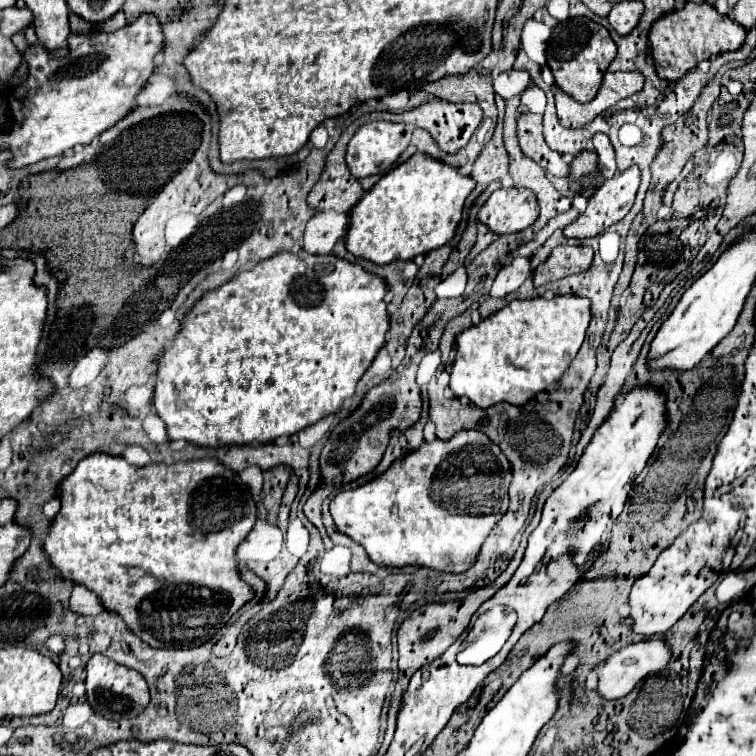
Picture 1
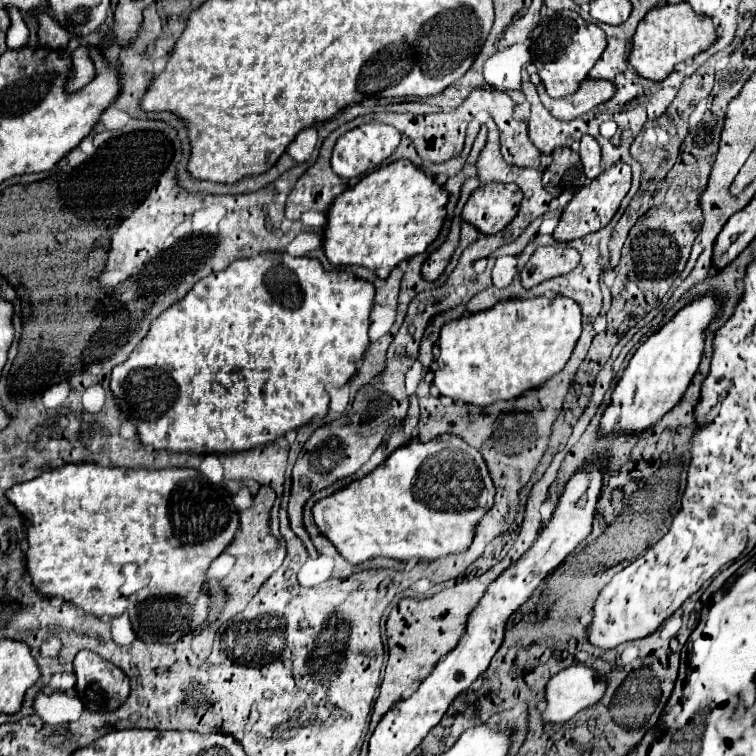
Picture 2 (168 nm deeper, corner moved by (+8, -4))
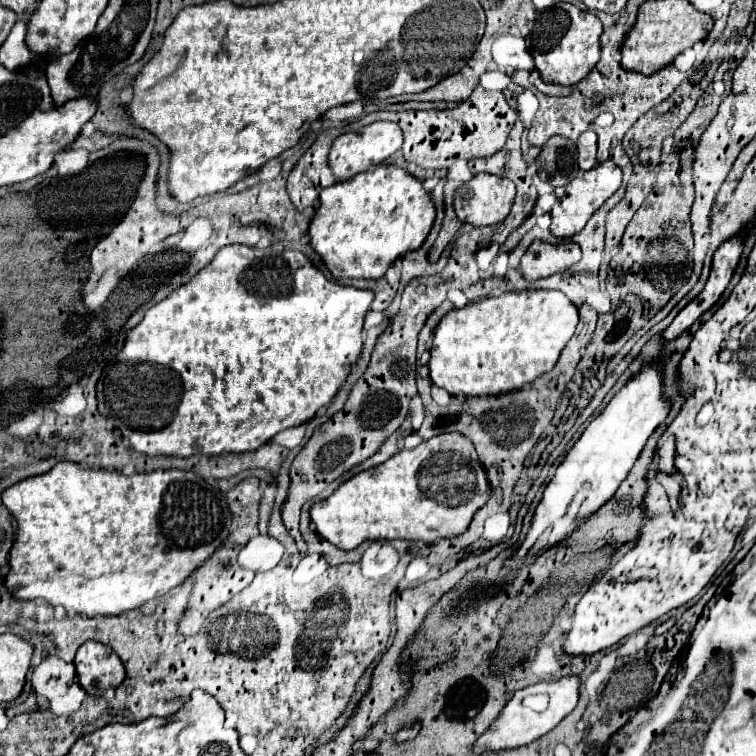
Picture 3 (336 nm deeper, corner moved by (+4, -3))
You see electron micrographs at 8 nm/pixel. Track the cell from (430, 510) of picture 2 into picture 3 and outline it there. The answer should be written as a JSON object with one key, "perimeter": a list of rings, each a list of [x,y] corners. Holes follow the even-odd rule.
{"perimeter":[[[448,433],[444,437],[448,439],[448,447],[440,447],[438,435],[430,441],[420,443],[416,449],[402,449],[382,465],[362,471],[342,483],[328,499],[314,503],[310,509],[310,519],[316,527],[316,533],[344,551],[356,549],[364,541],[406,539],[432,545],[440,539],[452,539],[462,535],[468,529],[472,515],[488,501],[490,483],[480,461],[470,453],[462,453],[456,447],[452,449]]]}

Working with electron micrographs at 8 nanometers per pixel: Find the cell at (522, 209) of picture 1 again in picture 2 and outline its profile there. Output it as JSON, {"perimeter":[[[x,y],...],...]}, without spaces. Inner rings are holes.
{"perimeter":[[[484,184],[472,192],[462,218],[482,234],[502,232],[520,210],[522,192],[516,184]]]}

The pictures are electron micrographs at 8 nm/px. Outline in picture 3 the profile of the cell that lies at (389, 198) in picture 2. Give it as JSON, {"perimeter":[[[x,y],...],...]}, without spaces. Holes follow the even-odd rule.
{"perimeter":[[[380,165],[326,187],[320,193],[320,207],[310,221],[308,237],[334,279],[380,279],[396,259],[424,243],[434,217],[436,207],[430,193],[416,177],[400,167]]]}

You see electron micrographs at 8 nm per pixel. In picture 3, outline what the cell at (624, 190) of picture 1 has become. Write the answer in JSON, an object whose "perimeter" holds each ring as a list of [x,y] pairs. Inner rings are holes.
{"perimeter":[[[604,161],[598,163],[596,167],[592,167],[592,171],[584,171],[582,175],[578,175],[576,179],[572,179],[566,185],[566,193],[562,199],[558,199],[558,203],[552,207],[550,215],[552,215],[552,225],[550,225],[550,233],[554,237],[572,237],[574,233],[578,233],[584,223],[592,217],[592,213],[596,209],[600,209],[600,205],[614,195],[614,191],[620,187],[622,183],[622,171],[612,163],[612,161]]]}

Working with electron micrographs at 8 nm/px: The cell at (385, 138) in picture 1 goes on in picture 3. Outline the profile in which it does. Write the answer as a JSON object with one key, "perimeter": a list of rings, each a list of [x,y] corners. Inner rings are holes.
{"perimeter":[[[376,121],[372,125],[362,127],[360,131],[350,131],[350,133],[340,135],[330,147],[328,165],[330,165],[330,169],[338,181],[346,181],[346,179],[354,177],[356,173],[362,173],[362,171],[374,169],[376,165],[382,165],[400,147],[402,147],[400,127],[392,121]]]}

